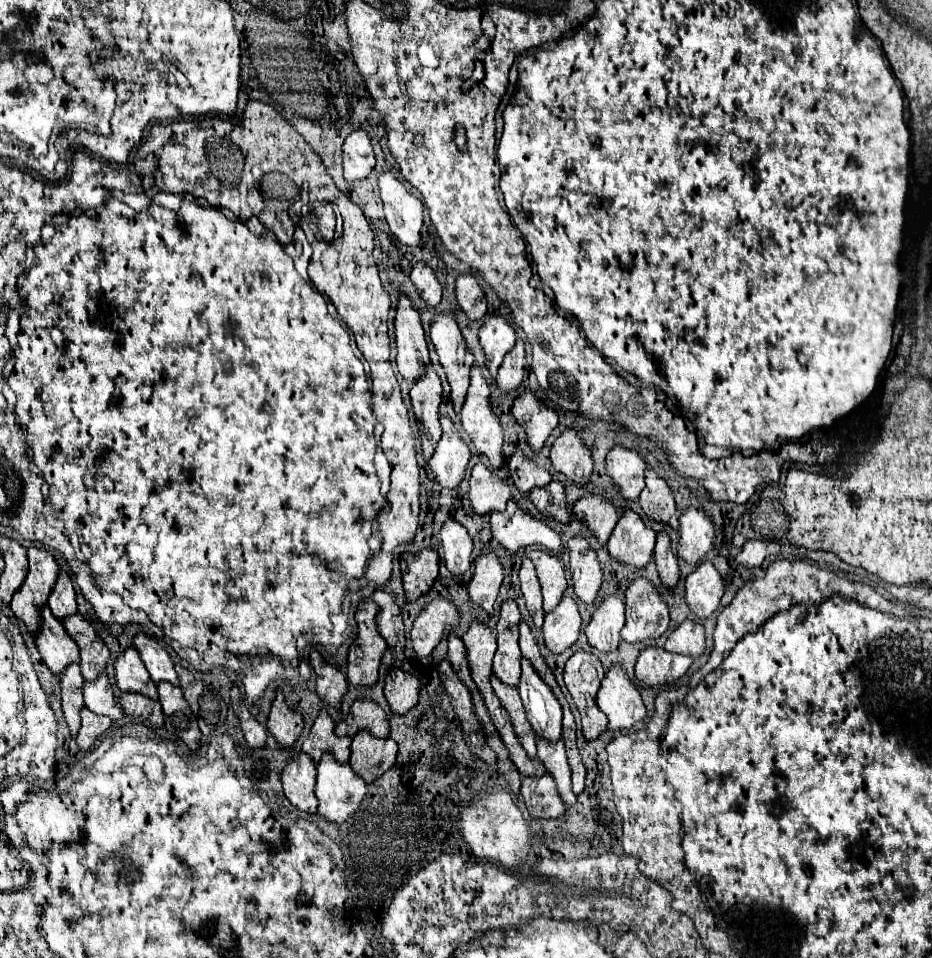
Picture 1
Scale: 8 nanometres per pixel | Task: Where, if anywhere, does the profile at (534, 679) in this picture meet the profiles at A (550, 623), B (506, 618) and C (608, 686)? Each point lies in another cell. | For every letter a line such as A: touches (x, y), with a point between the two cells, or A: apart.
A: apart
B: touches (520, 671)
C: apart

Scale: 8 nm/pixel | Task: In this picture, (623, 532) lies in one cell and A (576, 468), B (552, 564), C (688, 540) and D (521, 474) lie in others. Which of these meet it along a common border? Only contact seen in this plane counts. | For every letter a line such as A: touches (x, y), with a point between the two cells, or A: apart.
A: apart
B: apart
C: apart
D: apart

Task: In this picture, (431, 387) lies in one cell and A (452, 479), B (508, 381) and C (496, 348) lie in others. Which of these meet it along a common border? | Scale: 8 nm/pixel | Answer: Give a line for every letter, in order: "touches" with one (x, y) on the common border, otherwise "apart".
A: touches (439, 439)
B: apart
C: apart

